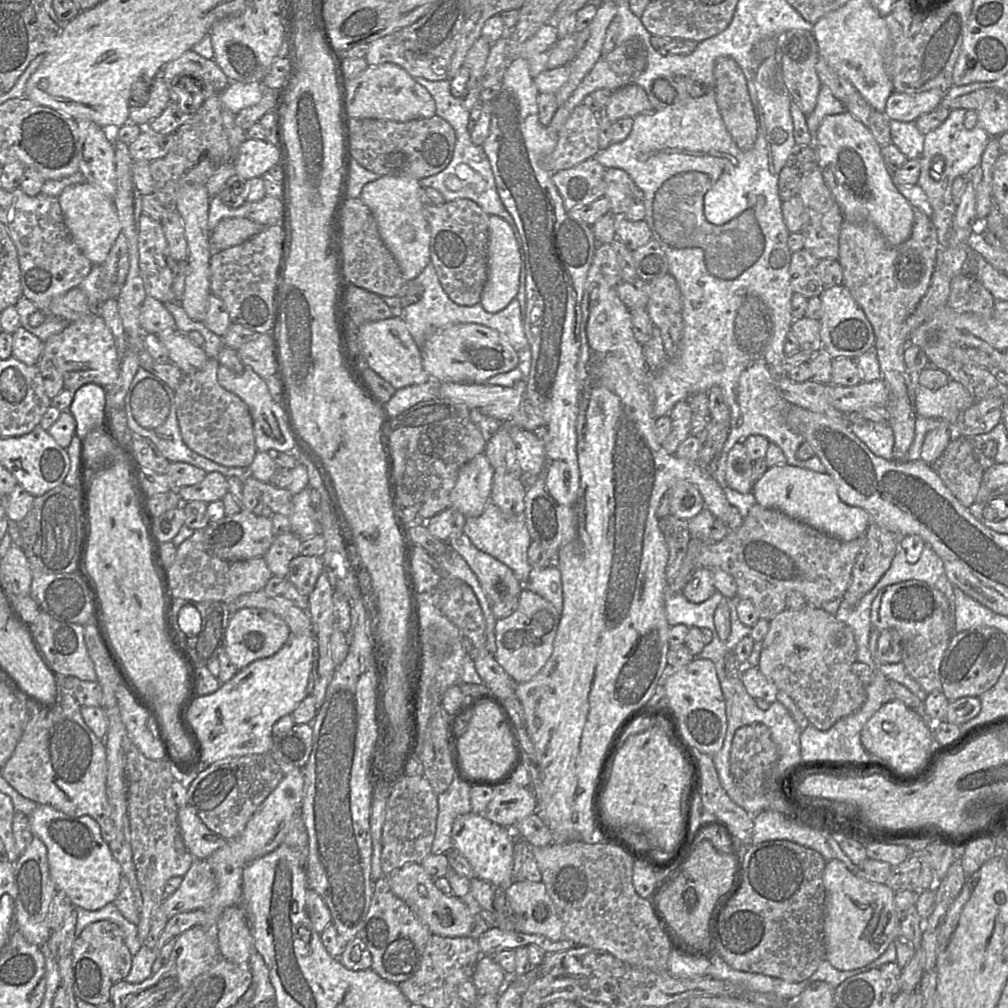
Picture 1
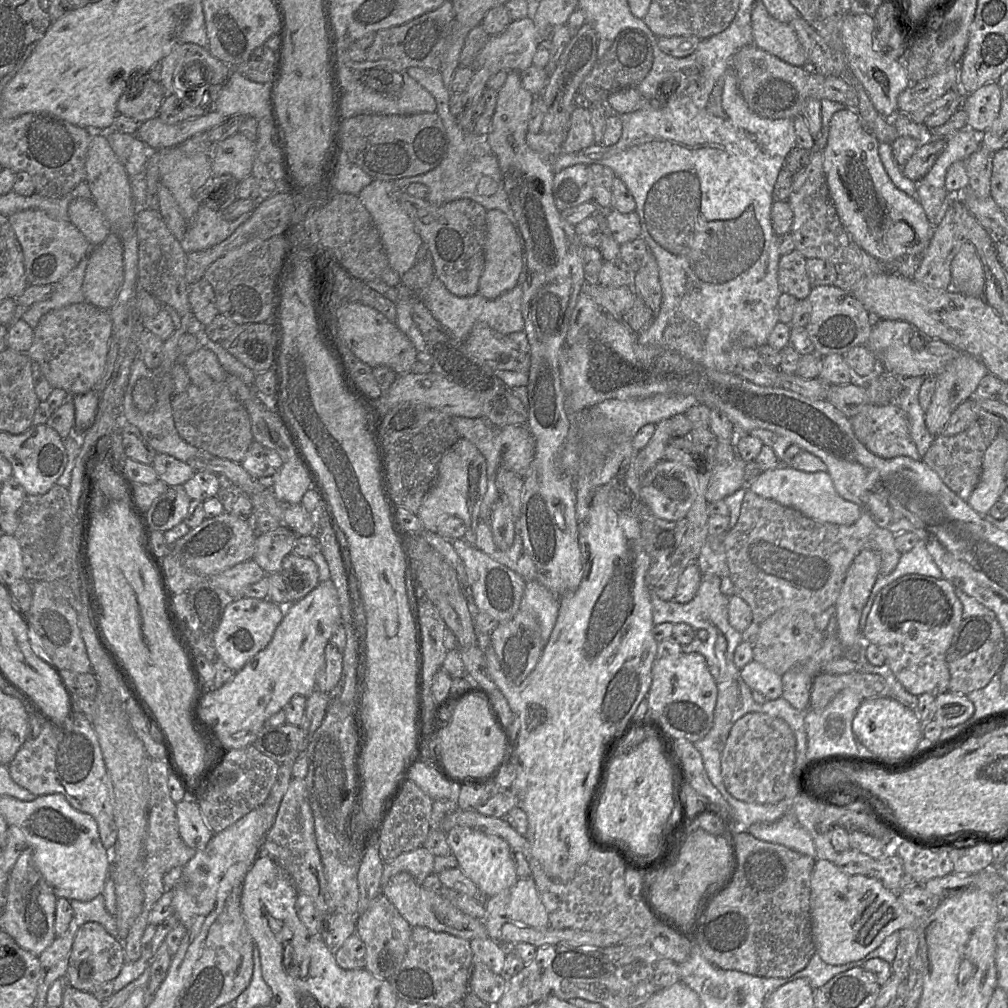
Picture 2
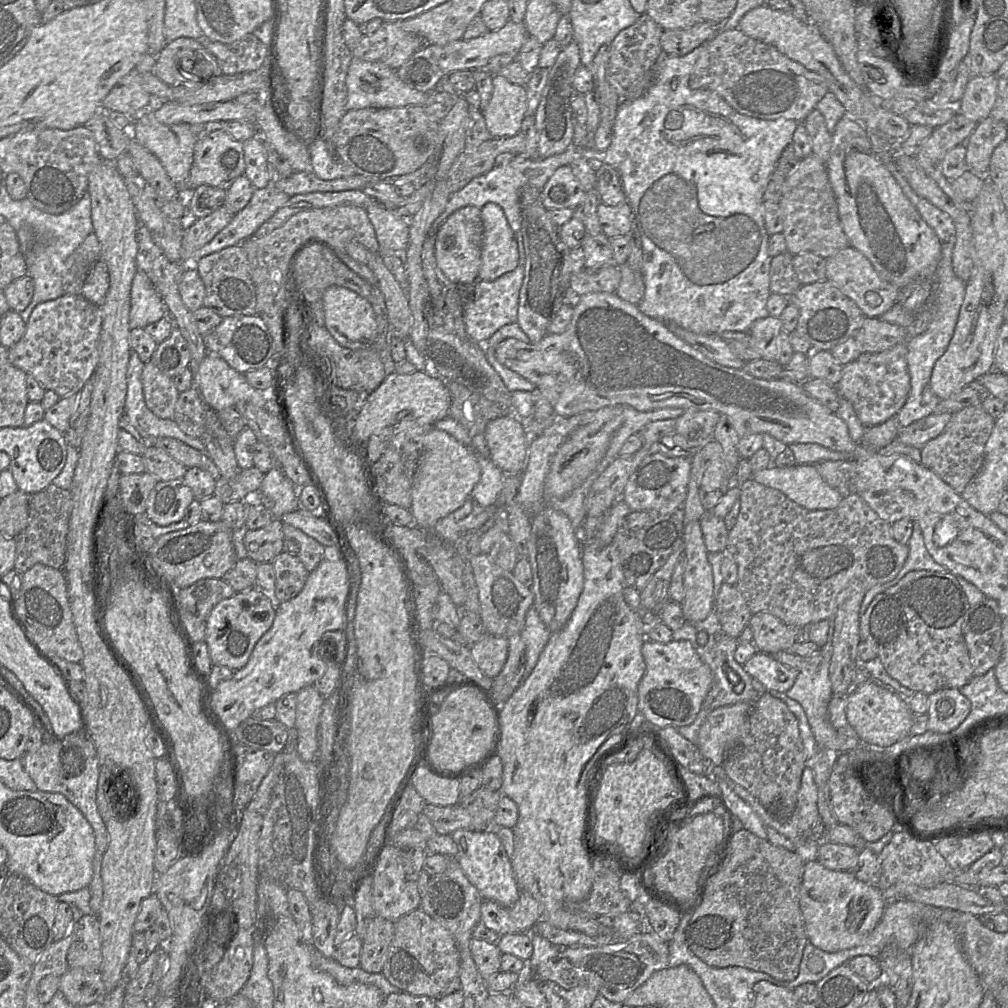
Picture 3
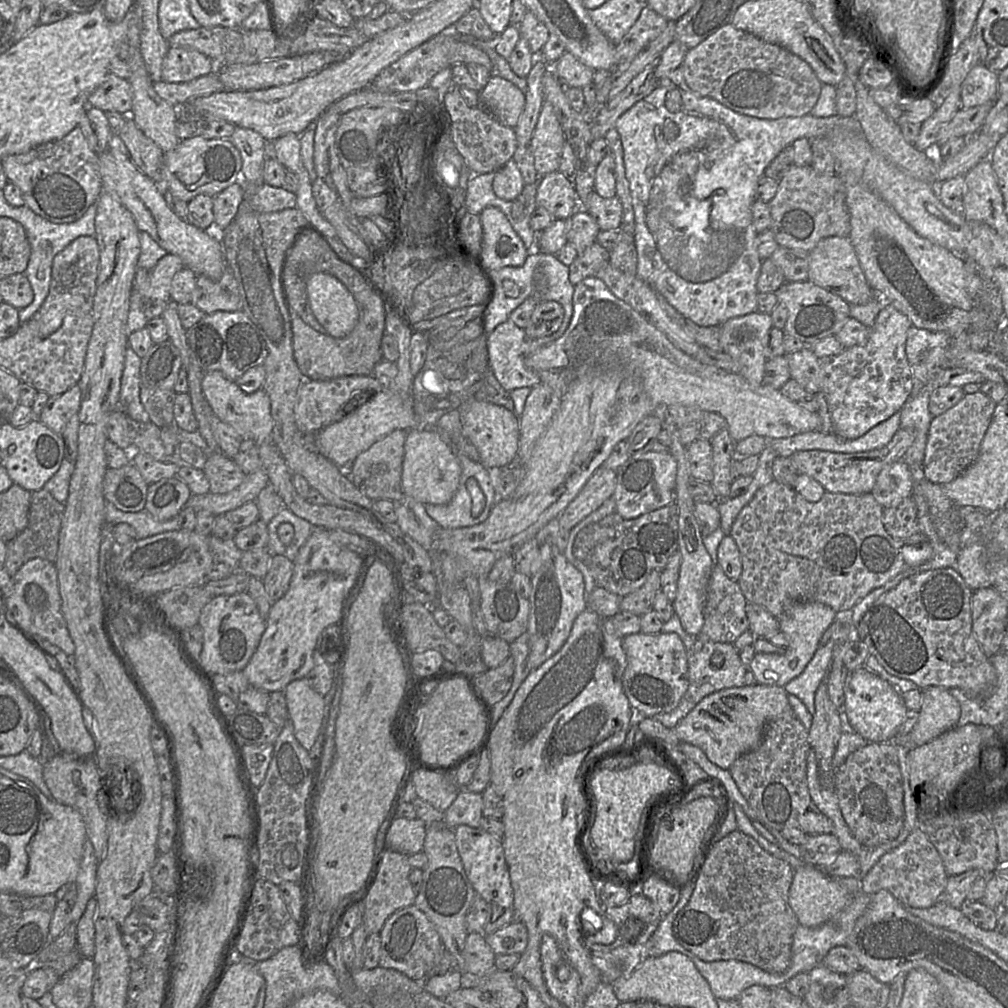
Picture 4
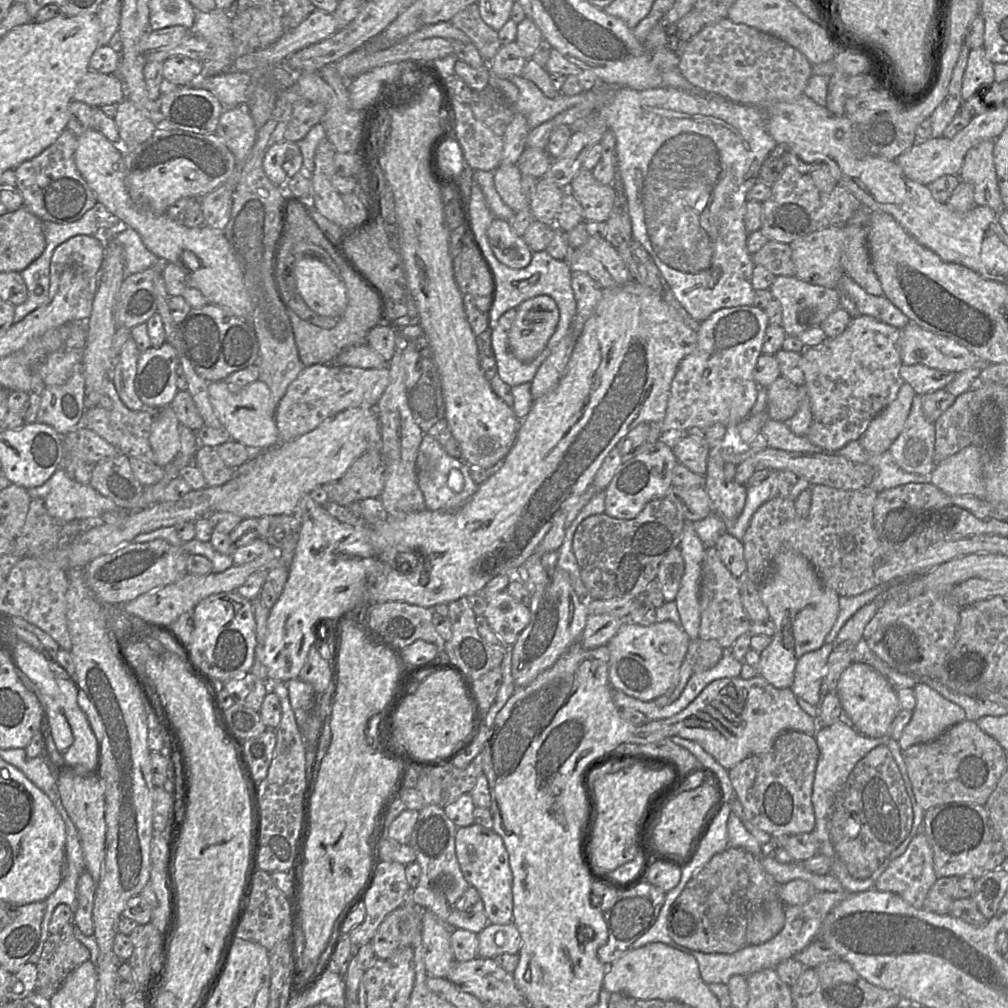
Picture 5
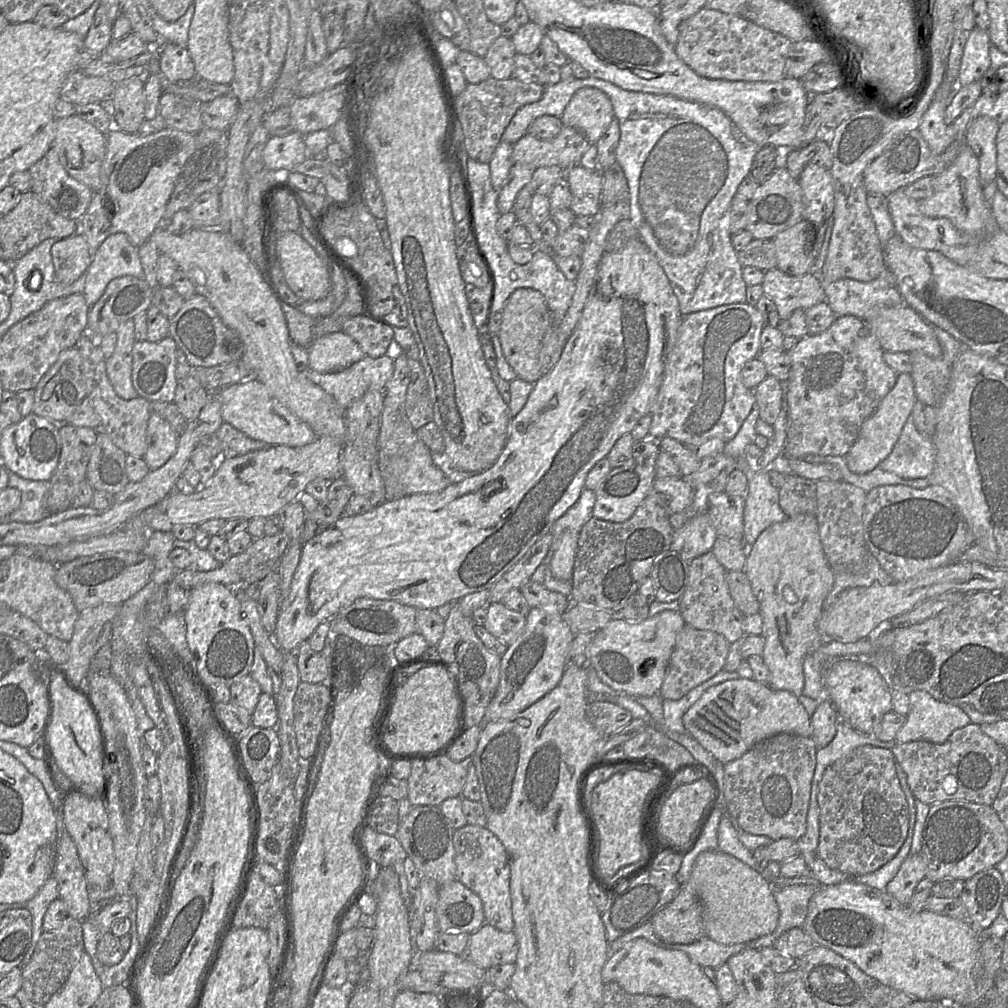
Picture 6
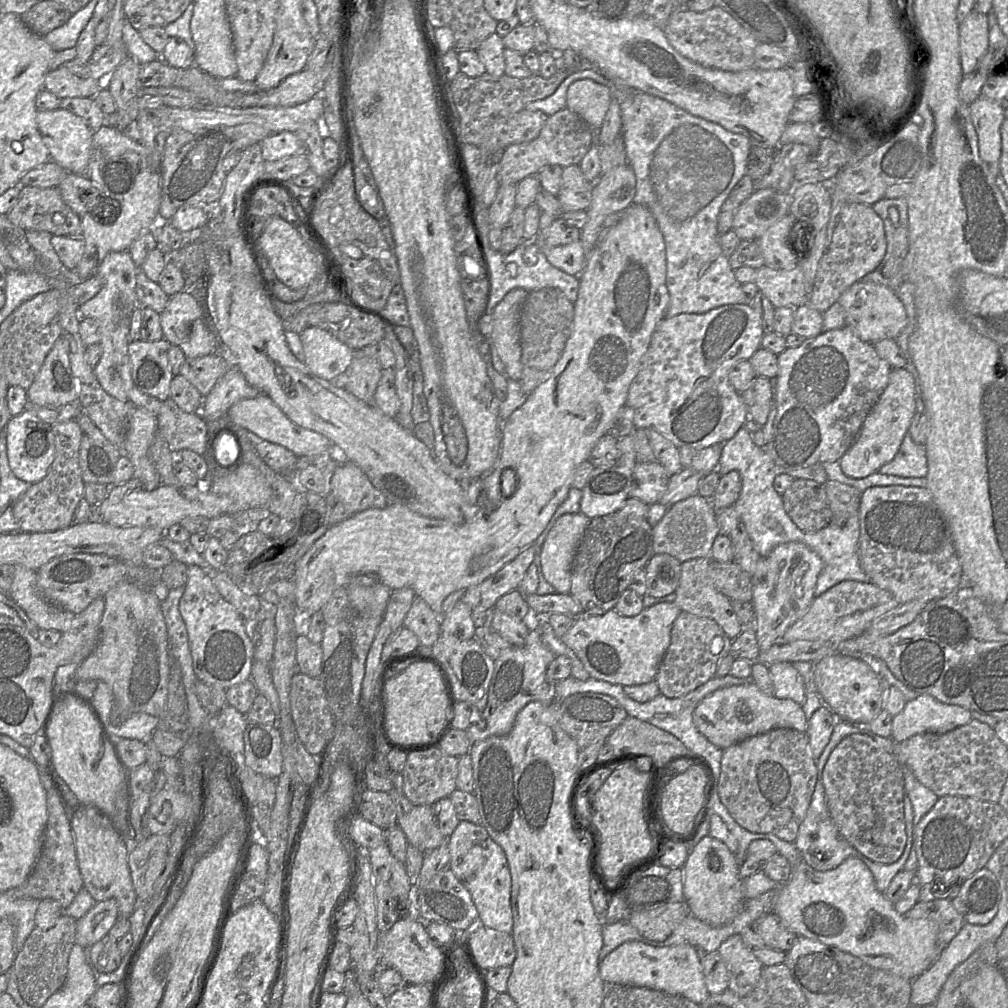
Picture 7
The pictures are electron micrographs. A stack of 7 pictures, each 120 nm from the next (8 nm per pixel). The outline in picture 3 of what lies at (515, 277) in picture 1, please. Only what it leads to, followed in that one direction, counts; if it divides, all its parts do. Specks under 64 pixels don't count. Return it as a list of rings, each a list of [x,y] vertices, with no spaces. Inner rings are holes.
[[[488,202],[481,208],[483,223],[478,280],[493,281],[519,264],[518,243],[503,209]]]

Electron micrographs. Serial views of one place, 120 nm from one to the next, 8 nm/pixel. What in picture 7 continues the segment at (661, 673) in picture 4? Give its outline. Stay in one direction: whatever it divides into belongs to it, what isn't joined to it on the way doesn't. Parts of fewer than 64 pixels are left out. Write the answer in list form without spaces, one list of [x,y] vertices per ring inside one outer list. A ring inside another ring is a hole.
[[[662,602],[633,617],[623,616],[615,609],[602,615],[583,612],[560,639],[575,652],[591,678],[621,686],[640,685],[655,680],[670,645],[672,625],[681,611],[674,602]]]

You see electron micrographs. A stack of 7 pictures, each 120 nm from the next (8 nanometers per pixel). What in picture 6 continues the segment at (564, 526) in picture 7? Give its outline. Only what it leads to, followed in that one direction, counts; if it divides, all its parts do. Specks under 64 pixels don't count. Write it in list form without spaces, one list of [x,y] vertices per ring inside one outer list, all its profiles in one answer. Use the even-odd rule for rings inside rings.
[[[567,529],[562,535],[558,549],[551,557],[548,567],[558,580],[572,581],[579,533],[574,529]]]

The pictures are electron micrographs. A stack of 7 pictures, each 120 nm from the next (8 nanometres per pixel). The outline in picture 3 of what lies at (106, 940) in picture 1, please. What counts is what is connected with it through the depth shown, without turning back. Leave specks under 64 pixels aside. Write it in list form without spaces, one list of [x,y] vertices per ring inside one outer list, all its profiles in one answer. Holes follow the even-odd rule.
[[[83,915],[76,922],[76,936],[67,955],[69,968],[100,972],[102,964],[100,925],[98,916]]]

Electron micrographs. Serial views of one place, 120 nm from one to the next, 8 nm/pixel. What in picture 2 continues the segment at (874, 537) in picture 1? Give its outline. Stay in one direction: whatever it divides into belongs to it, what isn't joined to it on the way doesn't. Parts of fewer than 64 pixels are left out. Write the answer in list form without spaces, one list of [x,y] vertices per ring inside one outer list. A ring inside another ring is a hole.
[[[863,549],[851,563],[840,594],[835,603],[835,618],[837,621],[838,637],[845,648],[857,650],[861,645],[862,632],[859,626],[864,606],[870,596],[872,588],[880,576],[881,556],[873,549]]]

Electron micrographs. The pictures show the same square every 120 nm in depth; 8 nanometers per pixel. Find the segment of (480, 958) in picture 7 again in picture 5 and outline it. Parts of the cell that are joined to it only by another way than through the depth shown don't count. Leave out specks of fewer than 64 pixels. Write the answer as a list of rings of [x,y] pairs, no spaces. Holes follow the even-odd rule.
[[[514,923],[489,924],[478,934],[478,957],[495,959],[502,954],[519,954],[522,939]]]

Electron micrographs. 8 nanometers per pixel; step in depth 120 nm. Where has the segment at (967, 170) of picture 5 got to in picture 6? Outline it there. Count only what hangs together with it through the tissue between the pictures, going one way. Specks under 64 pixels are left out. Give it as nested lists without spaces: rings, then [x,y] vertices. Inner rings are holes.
[[[979,116],[973,119],[966,128],[965,143],[978,158],[982,187],[996,179],[996,136],[999,128],[1000,124],[988,116]]]

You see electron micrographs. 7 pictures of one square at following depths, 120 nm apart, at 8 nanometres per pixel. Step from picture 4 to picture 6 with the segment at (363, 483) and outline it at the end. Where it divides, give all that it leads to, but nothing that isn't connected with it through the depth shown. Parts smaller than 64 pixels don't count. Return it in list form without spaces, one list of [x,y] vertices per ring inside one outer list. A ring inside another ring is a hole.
[[[342,475],[334,479],[327,497],[319,503],[317,509],[310,513],[304,511],[301,544],[333,525],[343,515],[344,508],[353,495],[353,489]]]

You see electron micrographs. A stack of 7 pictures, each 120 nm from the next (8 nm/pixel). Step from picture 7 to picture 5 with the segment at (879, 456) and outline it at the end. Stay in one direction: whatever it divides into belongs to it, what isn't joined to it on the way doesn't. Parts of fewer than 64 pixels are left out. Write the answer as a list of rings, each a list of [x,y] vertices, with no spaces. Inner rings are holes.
[[[904,382],[896,398],[870,422],[858,439],[866,452],[878,455],[890,448],[905,425],[915,395],[911,385]]]

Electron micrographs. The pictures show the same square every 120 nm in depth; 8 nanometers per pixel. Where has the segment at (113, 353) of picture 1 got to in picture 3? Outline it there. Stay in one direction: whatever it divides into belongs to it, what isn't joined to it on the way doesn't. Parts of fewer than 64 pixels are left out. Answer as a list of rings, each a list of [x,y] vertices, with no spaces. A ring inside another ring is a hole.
[[[65,295],[37,305],[32,311],[23,337],[9,348],[9,361],[27,375],[33,376],[45,390],[55,391],[59,397],[78,394],[93,376],[99,359],[99,337],[103,311],[81,295]]]

